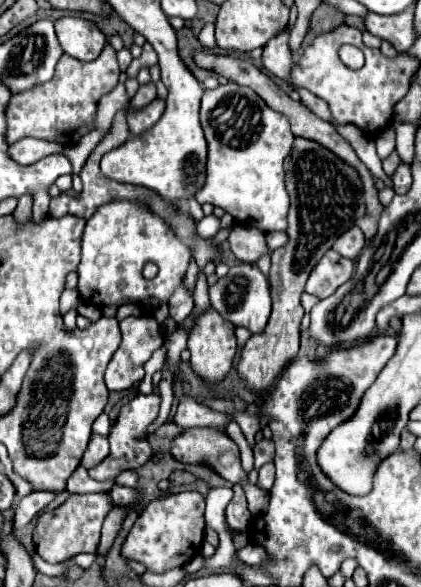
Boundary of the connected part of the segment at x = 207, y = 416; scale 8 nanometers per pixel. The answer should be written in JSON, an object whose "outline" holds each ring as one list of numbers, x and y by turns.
{"outline":[[183,396,175,412,175,424,179,428,195,428,195,426,223,428,227,424,227,416,197,404,191,396]]}

